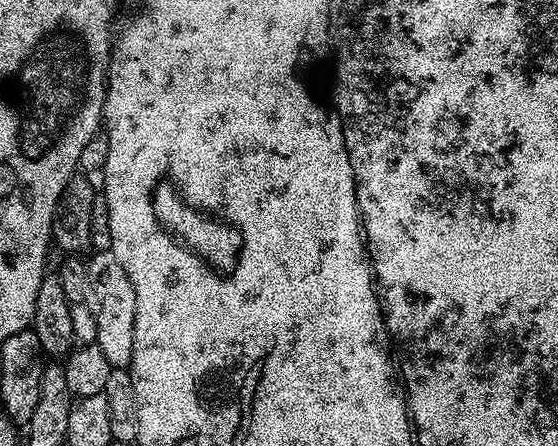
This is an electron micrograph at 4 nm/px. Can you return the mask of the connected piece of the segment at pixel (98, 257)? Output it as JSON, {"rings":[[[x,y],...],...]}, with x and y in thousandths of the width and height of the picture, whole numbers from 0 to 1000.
{"rings":[[[195,565],[163,567],[154,601],[158,655],[151,682],[172,717],[172,774],[179,789],[186,789],[197,823],[231,823],[244,726],[244,655],[237,646],[237,628],[229,628],[229,610],[222,610],[215,583]]]}

